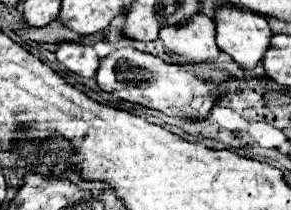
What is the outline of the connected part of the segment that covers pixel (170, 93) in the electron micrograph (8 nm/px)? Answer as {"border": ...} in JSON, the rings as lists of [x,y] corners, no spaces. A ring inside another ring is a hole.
{"border":[[[119,48],[101,58],[95,80],[101,90],[113,94],[115,98],[123,98],[133,104],[183,118],[207,118],[211,106],[217,100],[217,88],[213,84],[183,70],[179,64],[169,64],[153,54],[139,52],[135,48]]]}

